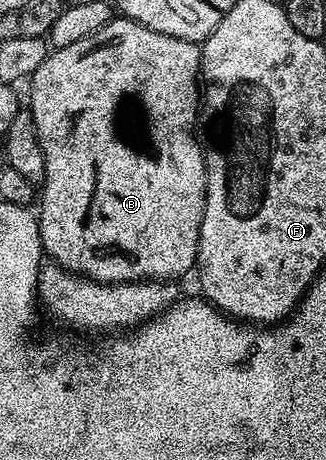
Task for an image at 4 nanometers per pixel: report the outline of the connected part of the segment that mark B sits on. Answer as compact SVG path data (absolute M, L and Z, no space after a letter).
M126 16L112 17L97 32L93 32L89 36L85 36L81 40L77 40L68 46L60 46L52 49L47 55L47 59L41 64L41 68L37 68L37 72L33 72L29 79L31 85L31 103L29 109L33 120L35 121L35 134L39 137L41 144L41 152L45 160L45 168L43 169L43 177L41 179L41 195L38 197L39 210L37 209L37 217L39 220L39 239L43 245L42 253L51 258L50 261L56 266L61 266L65 270L70 270L73 274L78 274L84 278L91 278L95 282L141 282L144 280L176 280L182 274L192 273L195 266L195 257L197 256L197 248L199 247L199 232L201 230L201 220L205 212L205 196L207 195L207 159L205 157L204 147L199 147L195 143L195 134L191 131L191 121L195 118L195 113L201 110L201 50L196 43L186 42L180 38L174 38L168 34L161 32L153 32L148 26L142 26L140 22L135 22Z

